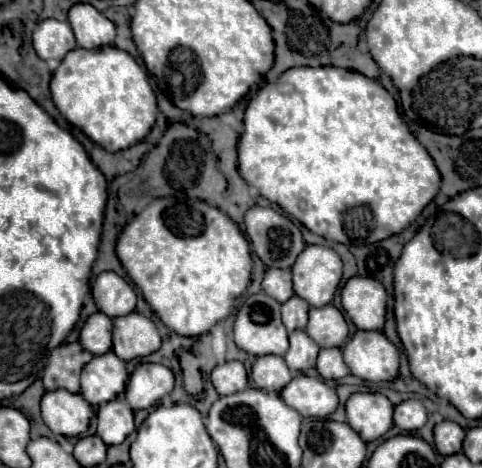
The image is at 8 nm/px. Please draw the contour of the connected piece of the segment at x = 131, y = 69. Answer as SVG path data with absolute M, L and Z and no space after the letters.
M112 45L92 51L76 47L66 53L52 75L50 93L58 111L106 151L122 151L142 141L158 115L156 95L148 83L146 71L130 53Z

